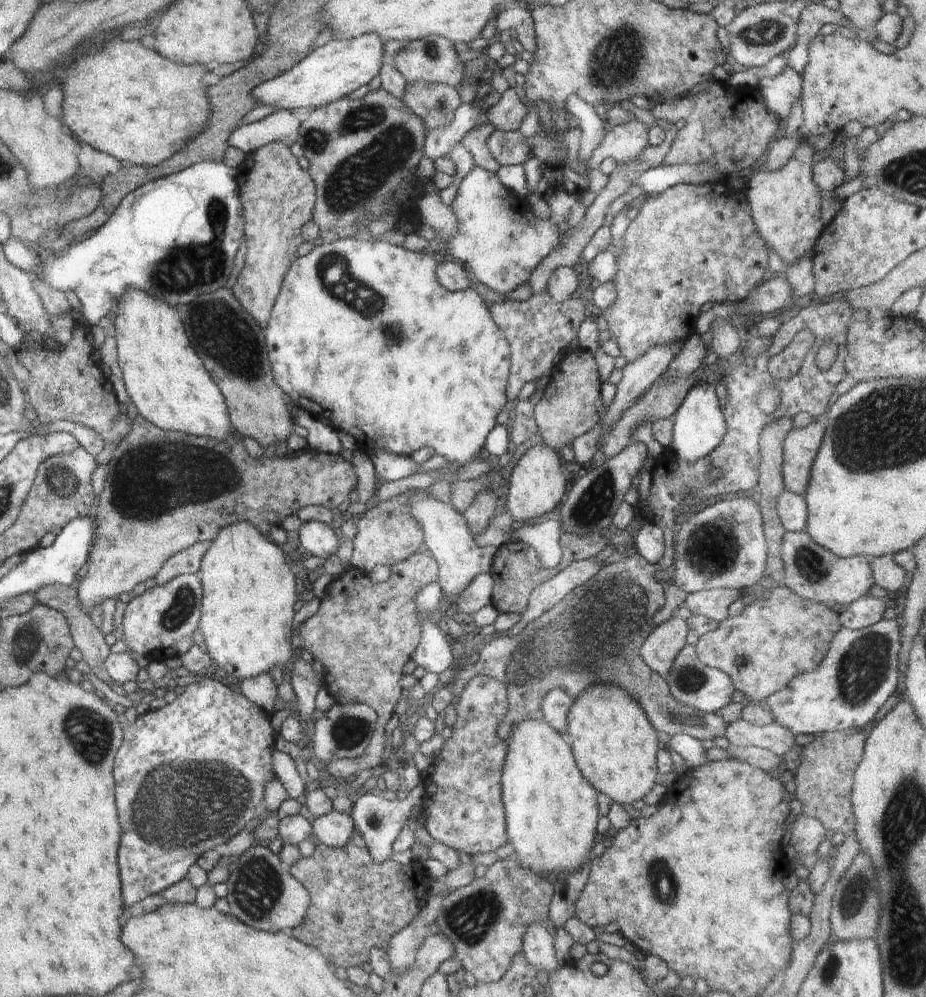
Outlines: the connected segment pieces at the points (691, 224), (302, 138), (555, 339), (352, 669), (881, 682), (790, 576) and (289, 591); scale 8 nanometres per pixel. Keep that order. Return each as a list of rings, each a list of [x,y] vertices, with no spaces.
[[[725,181],[682,184],[668,188],[662,195],[644,197],[638,207],[640,212],[631,220],[624,236],[624,253],[614,255],[619,264],[613,280],[617,300],[603,312],[608,330],[627,361],[657,345],[688,339],[696,332],[697,310],[704,304],[744,303],[769,268],[769,248],[753,224],[745,190],[735,190]]]
[[[382,88],[369,92],[367,96],[360,100],[350,100],[348,97],[344,97],[326,104],[326,106],[315,108],[315,110],[310,112],[310,116],[300,124],[297,143],[303,150],[303,156],[310,161],[310,168],[308,168],[307,172],[314,182],[316,196],[313,222],[319,229],[319,238],[324,243],[332,243],[337,239],[354,237],[362,230],[360,224],[364,224],[363,229],[368,229],[372,228],[372,221],[381,220],[381,215],[385,212],[385,209],[388,212],[388,198],[393,196],[395,189],[398,189],[401,185],[404,188],[404,181],[416,176],[417,167],[421,158],[424,157],[423,148],[426,132],[425,123],[402,100],[395,98]]]
[[[545,291],[540,295],[533,294],[527,301],[507,299],[494,304],[490,314],[509,343],[511,364],[506,397],[509,403],[514,403],[514,399],[518,398],[522,387],[527,382],[539,380],[543,375],[551,375],[554,368],[553,359],[578,337],[578,328],[586,319],[588,311],[585,310],[585,305],[580,298],[554,303]]]
[[[394,566],[390,567],[388,580],[382,584],[372,582],[369,573],[351,567],[334,580],[326,580],[321,587],[322,596],[318,612],[302,623],[297,632],[302,638],[302,649],[310,652],[313,658],[322,664],[323,687],[329,690],[335,702],[342,705],[363,703],[377,713],[377,724],[371,742],[361,756],[354,759],[334,758],[326,762],[328,773],[337,781],[343,783],[352,774],[372,770],[382,763],[384,754],[389,749],[389,729],[395,719],[394,708],[404,693],[400,679],[404,675],[404,666],[413,658],[421,638],[419,619],[413,602],[413,597],[420,588],[402,586],[402,582],[394,582]]]
[[[882,618],[870,627],[848,629],[841,627],[834,635],[820,668],[812,672],[794,677],[780,691],[768,696],[763,704],[770,710],[773,723],[788,728],[795,736],[800,734],[820,735],[827,731],[845,731],[846,729],[866,728],[879,712],[880,706],[893,696],[894,691],[902,683],[900,679],[900,634],[896,619]]]
[[[786,531],[781,543],[781,558],[786,568],[782,584],[802,599],[816,600],[827,605],[848,606],[867,597],[875,584],[869,558],[863,555],[843,558],[819,546],[806,531]]]
[[[242,522],[225,527],[210,544],[201,561],[199,574],[203,589],[198,622],[204,636],[202,646],[209,650],[213,662],[234,678],[260,676],[276,666],[289,667],[296,653],[290,638],[293,634],[294,606],[300,597],[296,577],[285,562],[284,552],[254,526]]]

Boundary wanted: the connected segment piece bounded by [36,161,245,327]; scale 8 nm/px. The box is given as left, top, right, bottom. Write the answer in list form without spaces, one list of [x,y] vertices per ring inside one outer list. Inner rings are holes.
[[[198,161],[189,168],[182,170],[178,173],[173,173],[168,177],[162,179],[156,179],[152,182],[148,182],[139,188],[136,188],[131,194],[129,194],[116,208],[116,212],[109,220],[108,224],[104,224],[103,227],[97,230],[94,236],[85,238],[80,242],[70,244],[64,252],[60,254],[51,255],[43,247],[43,264],[41,271],[36,274],[37,278],[44,283],[47,283],[51,288],[61,291],[62,293],[74,292],[82,304],[82,314],[86,319],[86,323],[89,327],[97,325],[102,318],[110,316],[114,311],[117,304],[120,304],[120,300],[124,300],[124,295],[128,291],[134,288],[141,289],[154,299],[166,302],[169,306],[180,306],[180,304],[190,304],[194,298],[203,296],[206,292],[214,292],[218,290],[220,286],[224,286],[224,282],[228,280],[230,272],[232,272],[232,264],[234,264],[234,254],[238,251],[240,244],[242,244],[242,238],[244,238],[244,222],[242,222],[243,212],[241,210],[241,203],[239,200],[239,186],[236,183],[237,171],[225,166],[223,162],[213,161]]]

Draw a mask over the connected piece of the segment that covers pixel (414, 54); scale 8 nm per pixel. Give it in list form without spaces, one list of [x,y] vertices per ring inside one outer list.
[[[431,35],[416,41],[410,41],[390,61],[394,68],[404,76],[408,85],[413,83],[446,84],[457,88],[464,82],[462,78],[465,64],[458,57],[454,44],[443,37]]]

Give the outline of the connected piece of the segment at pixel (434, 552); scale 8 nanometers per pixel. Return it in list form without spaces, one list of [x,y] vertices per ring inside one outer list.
[[[412,490],[410,492],[414,493],[415,496],[409,507],[412,515],[422,526],[424,550],[437,563],[439,569],[437,582],[441,587],[443,598],[450,605],[454,605],[476,576],[491,571],[491,564],[498,549],[494,546],[479,548],[460,512],[456,511],[452,505],[446,505],[434,499],[430,494],[418,495],[418,491],[424,490]]]

